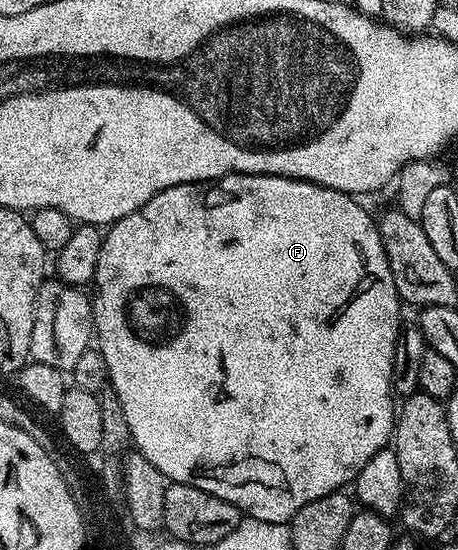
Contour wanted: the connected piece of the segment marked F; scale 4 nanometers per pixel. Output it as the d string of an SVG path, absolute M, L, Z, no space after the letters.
M234 172L232 176L222 176L216 182L171 186L152 196L146 204L139 206L139 210L108 225L99 250L99 266L95 270L91 285L95 347L100 352L109 371L108 383L112 384L115 394L119 398L119 406L123 406L123 418L127 418L132 447L140 452L143 458L147 458L147 462L151 462L151 466L155 466L155 470L162 472L166 481L174 484L199 486L199 490L207 490L207 494L215 494L215 498L223 498L227 502L231 502L242 514L254 520L288 525L295 513L303 510L303 506L307 506L307 502L315 502L315 498L323 498L327 494L342 491L346 486L352 485L363 470L363 466L367 466L367 462L371 462L371 458L375 458L375 454L380 448L384 448L390 443L395 427L395 404L393 408L395 397L391 370L395 358L397 335L401 333L403 327L403 321L401 321L403 301L395 290L395 282L391 278L391 266L387 266L387 254L383 250L383 242L377 229L377 220L369 217L368 210L357 200L360 199L354 198L348 192L324 188L306 180L292 180L286 176L252 176Z

